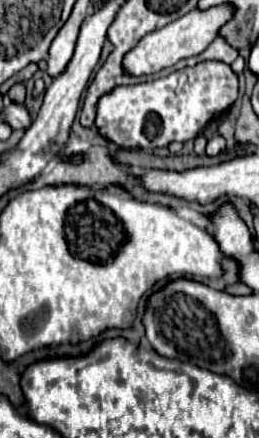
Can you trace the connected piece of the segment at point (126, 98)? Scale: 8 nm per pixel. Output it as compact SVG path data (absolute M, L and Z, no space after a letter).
M203 61L169 73L167 77L115 87L99 99L95 127L111 143L121 149L167 147L173 141L193 139L211 119L221 115L237 99L237 75L221 61Z

